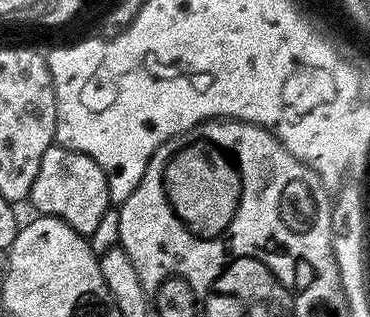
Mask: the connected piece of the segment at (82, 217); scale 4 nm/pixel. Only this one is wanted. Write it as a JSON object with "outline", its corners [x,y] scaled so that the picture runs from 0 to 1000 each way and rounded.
{"outline":[[[143,451],[124,486],[114,486],[114,511],[103,511],[81,644],[100,656],[95,666],[105,678],[157,688],[186,707],[214,744],[249,751],[297,659],[286,549],[254,498]]]}

